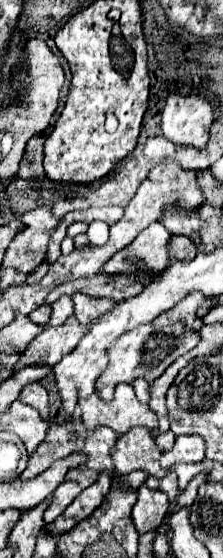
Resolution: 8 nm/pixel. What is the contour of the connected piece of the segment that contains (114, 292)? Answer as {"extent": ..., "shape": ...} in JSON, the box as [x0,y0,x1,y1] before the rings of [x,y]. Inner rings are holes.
{"extent":[45,274,143,304],"shape":[[[97,274],[97,276],[65,282],[65,284],[57,286],[45,302],[53,304],[61,294],[73,294],[73,292],[83,292],[89,296],[107,296],[107,298],[119,302],[119,300],[129,300],[129,298],[137,296],[141,290],[143,290],[143,284],[133,284],[133,282],[129,282],[129,278]]]}

